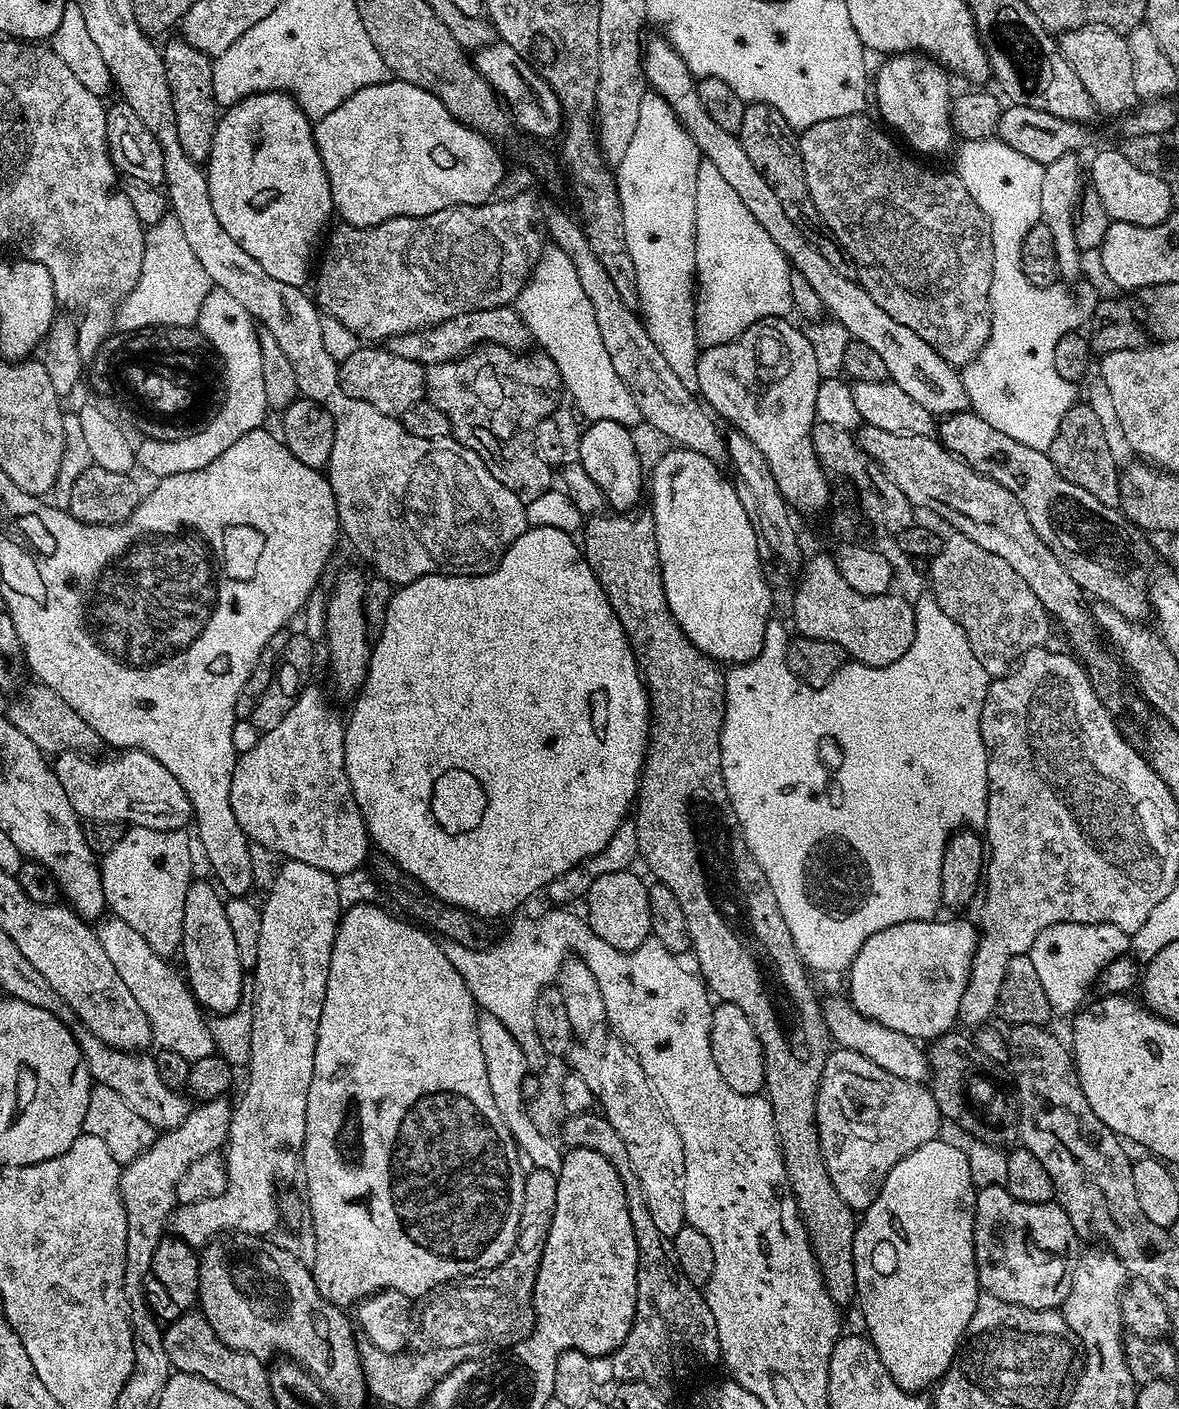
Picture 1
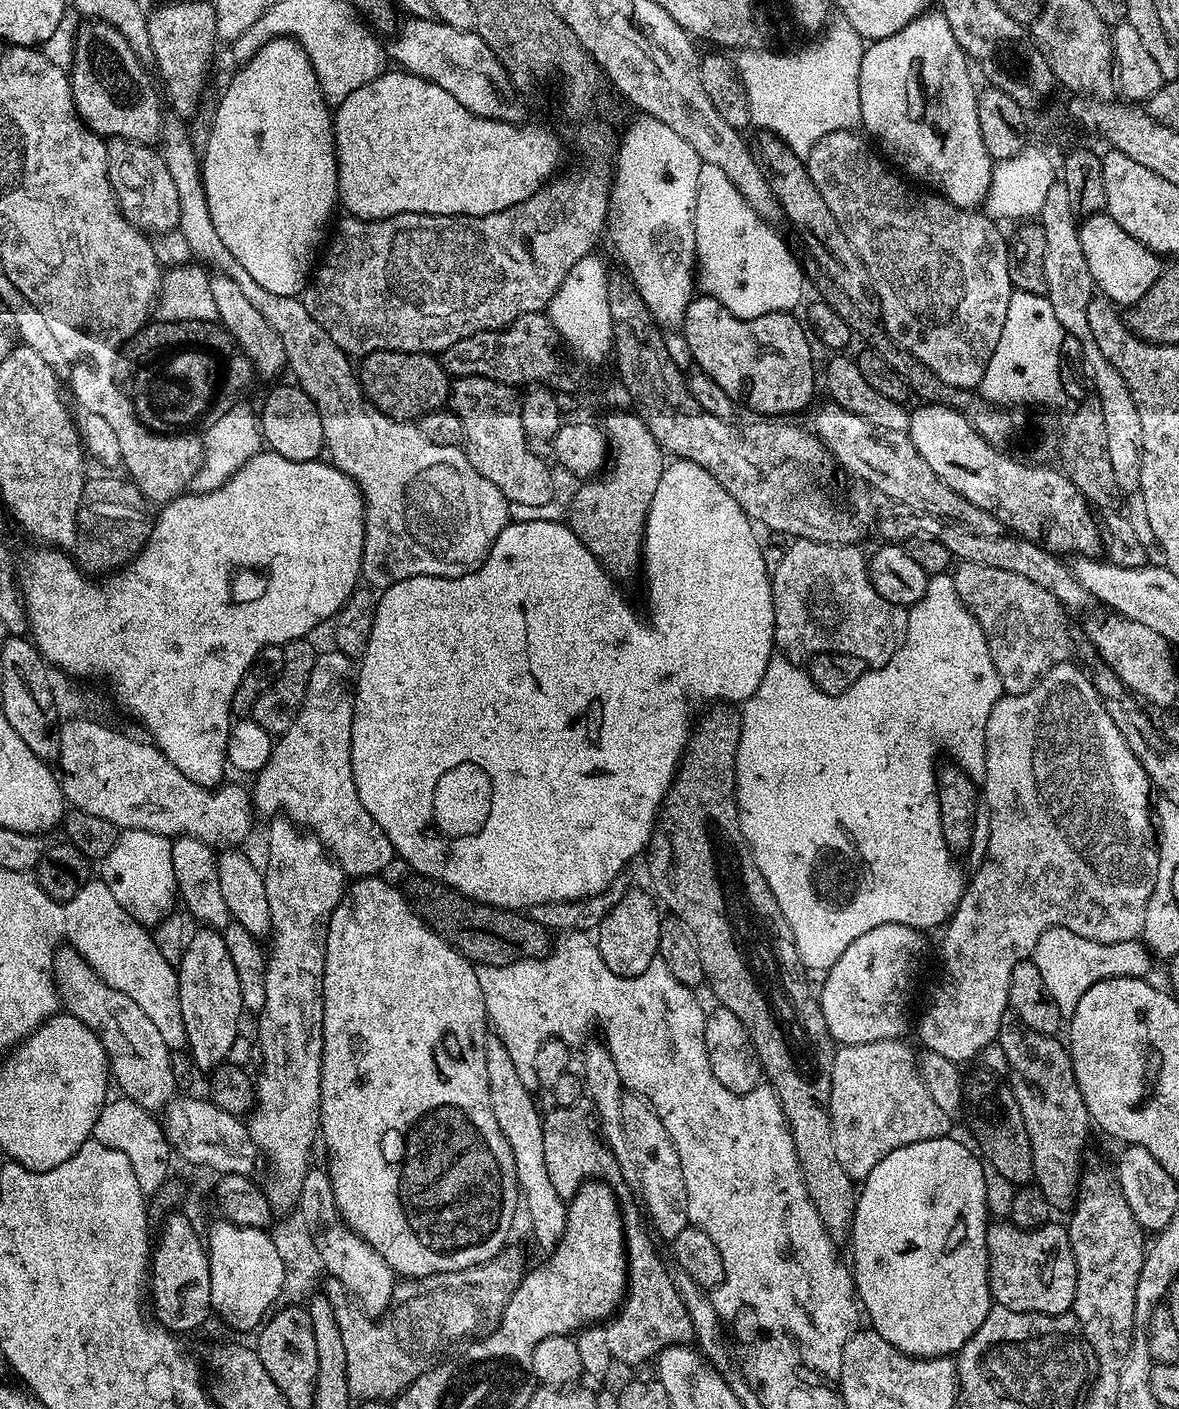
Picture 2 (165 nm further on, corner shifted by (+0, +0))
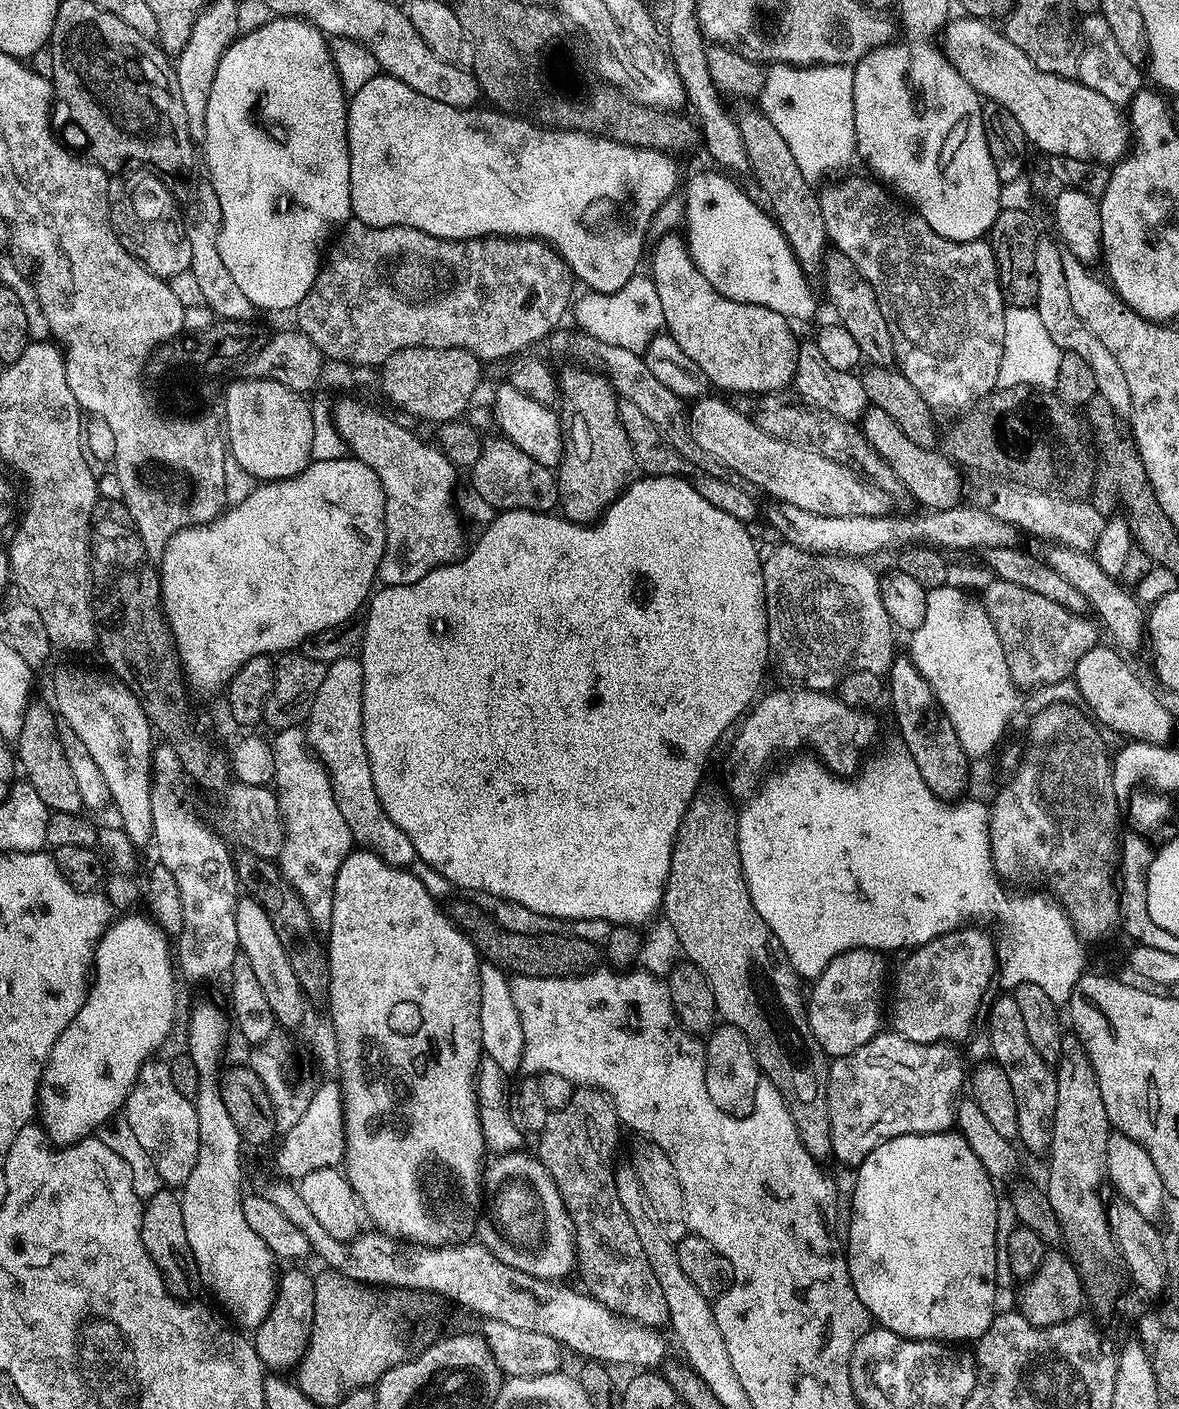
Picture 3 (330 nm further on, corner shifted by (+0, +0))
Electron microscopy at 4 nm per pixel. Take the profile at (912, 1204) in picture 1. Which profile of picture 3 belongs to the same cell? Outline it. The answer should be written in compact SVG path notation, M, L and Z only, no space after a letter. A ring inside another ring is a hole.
M959 1131L927 1132L926 1134L906 1134L898 1138L890 1138L882 1142L874 1150L870 1150L861 1164L855 1169L856 1185L852 1188L852 1221L848 1224L848 1236L846 1232L846 1255L848 1269L854 1290L866 1306L866 1310L872 1315L873 1321L879 1327L890 1330L894 1334L904 1336L907 1340L939 1340L941 1342L975 1342L990 1326L992 1319L998 1314L996 1308L996 1202L998 1193L988 1171L978 1160L978 1154L970 1148L966 1138Z

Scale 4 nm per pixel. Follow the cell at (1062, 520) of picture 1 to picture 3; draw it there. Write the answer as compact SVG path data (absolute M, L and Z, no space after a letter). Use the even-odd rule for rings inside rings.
M869 407L862 417L862 431L872 448L888 464L896 475L899 487L905 488L925 509L939 510L955 508L961 503L960 484L956 478L957 467L947 455L939 456L939 451L930 448L919 448L898 430L894 418L886 410Z

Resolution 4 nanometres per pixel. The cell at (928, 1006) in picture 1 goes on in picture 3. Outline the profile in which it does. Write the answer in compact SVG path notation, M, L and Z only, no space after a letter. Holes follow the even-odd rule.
M852 949L849 952L844 952L838 958L834 958L830 962L830 966L826 966L826 970L822 970L822 974L815 977L813 984L816 985L812 988L812 997L809 995L806 1000L808 1021L818 1046L822 1046L822 1050L830 1058L845 1056L858 1050L858 1046L870 1042L876 1037L876 1033L881 1031L880 991L883 988L885 991L886 988L886 980L884 984L884 960L885 957L881 953L871 949Z

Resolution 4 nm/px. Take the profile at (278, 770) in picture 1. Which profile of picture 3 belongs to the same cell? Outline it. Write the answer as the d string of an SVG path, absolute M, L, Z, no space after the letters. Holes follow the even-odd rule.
M356 656L342 658L338 662L327 665L326 678L322 678L322 686L314 697L314 706L306 721L308 742L313 752L320 757L328 775L332 778L334 798L338 802L338 810L342 810L342 818L346 818L346 826L350 826L353 841L361 849L381 856L383 860L395 868L411 869L416 861L414 842L406 838L406 833L398 830L394 822L390 822L386 810L382 810L382 802L378 802L378 794L374 788L374 774L370 772L370 758L366 752L366 742L362 732L362 694L364 693L364 671Z

